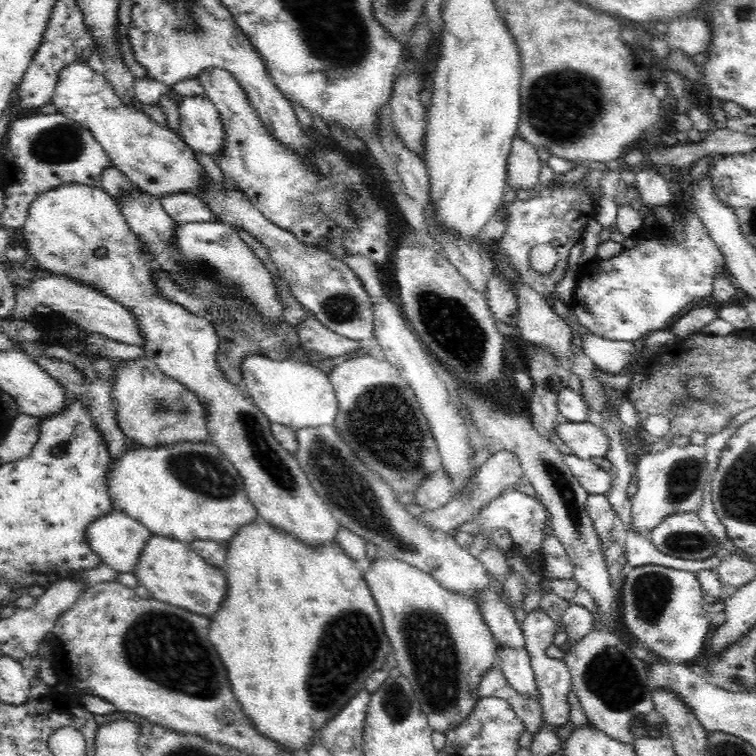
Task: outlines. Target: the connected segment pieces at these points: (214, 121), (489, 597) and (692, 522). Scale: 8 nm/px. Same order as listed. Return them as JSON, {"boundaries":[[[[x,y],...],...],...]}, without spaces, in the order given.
{"boundaries":[[[[183,97],[179,100],[179,133],[194,152],[215,156],[223,148],[225,129],[216,105],[207,97]]],[[[488,585],[478,596],[477,602],[486,625],[498,645],[514,649],[525,648],[525,638],[519,623],[516,621],[513,609],[502,602],[496,593],[496,586]]],[[[694,512],[664,518],[650,537],[659,552],[683,560],[708,560],[721,552],[718,540]]]]}

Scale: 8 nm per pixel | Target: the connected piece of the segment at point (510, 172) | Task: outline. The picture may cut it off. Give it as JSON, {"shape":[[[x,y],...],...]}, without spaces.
{"shape":[[[516,132],[507,159],[507,182],[512,190],[532,190],[540,187],[540,168],[543,162],[536,147],[526,142]]]}

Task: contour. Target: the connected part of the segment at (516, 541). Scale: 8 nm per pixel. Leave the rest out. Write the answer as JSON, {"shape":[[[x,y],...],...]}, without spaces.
{"shape":[[[516,486],[508,488],[501,496],[490,502],[487,508],[480,512],[478,518],[474,518],[471,522],[462,524],[458,529],[450,532],[453,536],[458,533],[478,533],[479,531],[492,532],[504,528],[511,535],[513,545],[517,548],[520,556],[534,569],[541,572],[545,563],[544,551],[544,529],[546,522],[549,520],[549,513],[544,505],[542,505],[537,498],[531,498],[516,491]]]}

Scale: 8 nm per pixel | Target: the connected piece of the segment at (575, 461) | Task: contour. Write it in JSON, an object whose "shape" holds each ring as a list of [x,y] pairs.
{"shape":[[[561,453],[560,455],[562,455],[562,459],[574,473],[580,485],[584,487],[584,491],[588,492],[588,495],[607,495],[611,490],[613,480],[610,472],[603,470],[594,462],[591,462],[590,459],[584,460],[574,454],[566,455]]]}

